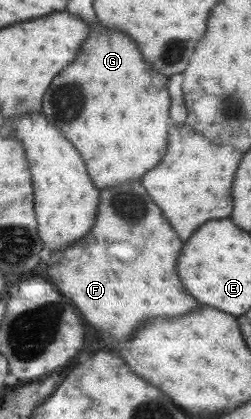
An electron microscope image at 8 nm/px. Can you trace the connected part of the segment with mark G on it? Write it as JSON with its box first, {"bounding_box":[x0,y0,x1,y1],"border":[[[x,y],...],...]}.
{"bounding_box":[43,27,169,191],"border":[[[91,27],[91,39],[87,39],[87,43],[83,43],[83,51],[79,53],[79,59],[75,59],[75,63],[71,63],[71,67],[67,67],[67,71],[63,71],[63,75],[59,75],[59,79],[55,79],[55,83],[51,83],[51,91],[47,91],[47,99],[43,99],[43,113],[47,115],[47,119],[51,119],[51,123],[55,123],[55,127],[59,127],[59,131],[63,131],[63,135],[67,135],[67,139],[71,139],[71,143],[75,143],[75,147],[79,147],[79,151],[83,151],[82,158],[89,169],[90,178],[96,185],[99,185],[100,191],[101,187],[107,189],[107,187],[115,187],[115,185],[121,185],[121,183],[135,181],[135,179],[143,177],[167,153],[167,149],[165,149],[167,147],[167,131],[169,131],[169,123],[167,123],[169,121],[167,77],[163,77],[161,73],[151,69],[143,61],[137,43],[131,37],[127,37],[125,33],[121,33],[121,31],[113,31],[113,29],[107,29],[107,27]]]}

